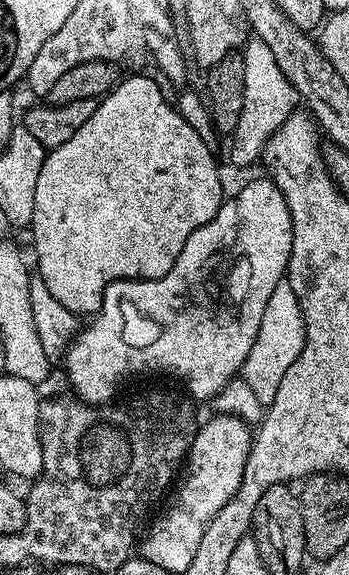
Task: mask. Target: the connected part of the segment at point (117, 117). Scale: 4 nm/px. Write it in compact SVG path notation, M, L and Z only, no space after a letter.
M134 74L131 78L123 77L118 85L99 101L98 107L88 116L88 120L68 140L68 144L60 144L60 148L47 153L44 164L40 168L40 177L36 179L36 200L34 201L34 221L32 229L35 234L35 244L32 254L38 257L37 277L48 284L48 292L64 304L72 313L79 316L93 316L102 306L102 293L106 291L106 285L110 282L118 282L122 278L131 280L145 280L148 278L163 278L176 264L176 256L180 256L180 248L188 244L188 236L196 232L204 224L216 216L216 212L222 206L224 193L222 194L222 178L218 175L218 166L214 163L214 154L211 143L205 142L202 137L188 124L173 105L166 103L162 90L150 78L142 74Z

